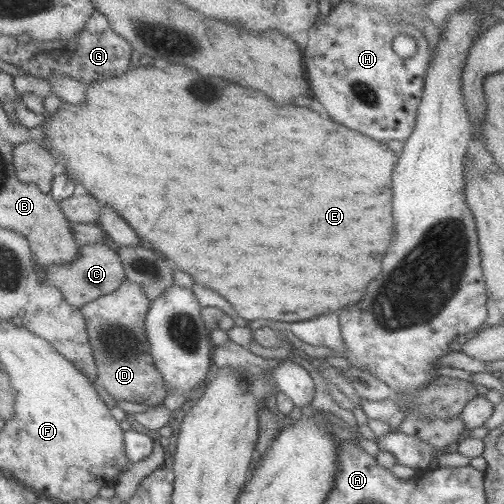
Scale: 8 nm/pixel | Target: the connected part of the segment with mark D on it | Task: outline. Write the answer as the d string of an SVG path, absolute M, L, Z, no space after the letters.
M126 279L114 292L88 302L81 311L86 319L88 342L92 346L100 384L116 401L141 402L154 407L164 401L166 387L149 353L145 320L150 303L143 286Z

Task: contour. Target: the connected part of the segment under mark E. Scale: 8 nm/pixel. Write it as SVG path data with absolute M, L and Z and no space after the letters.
M152 63L135 67L130 71L127 70L122 76L109 76L102 80L96 80L95 82L88 84L86 91L87 100L85 100L84 104L79 104L78 107L76 107L74 104L68 104L63 101L60 109L54 113L52 117L48 116L48 114L44 114L46 120L42 123L42 128L46 131L46 139L49 141L48 150L52 150L63 157L66 161L66 174L86 188L89 195L96 197L102 204L108 205L110 208L115 208L116 212L118 212L118 214L136 230L136 234L142 236L144 240L152 242L152 246L154 246L156 250L164 252L168 258L174 258L176 262L182 260L182 272L188 272L188 274L194 278L194 282L198 282L198 284L202 284L202 286L206 286L206 288L216 290L220 296L224 296L224 298L234 306L234 310L239 316L248 321L258 320L258 318L264 316L268 321L281 320L286 322L300 322L300 320L318 318L318 316L324 314L324 312L334 312L334 310L346 308L346 306L350 306L350 304L358 304L358 302L364 298L364 294L366 294L366 290L368 290L368 284L370 284L374 278L380 276L380 272L382 272L382 256L384 256L384 252L386 252L386 250L390 248L390 244L392 244L392 232L394 232L394 216L392 216L392 196L394 196L394 192L392 192L392 172L394 172L396 162L399 161L399 153L390 150L386 143L372 140L368 136L360 134L358 131L352 132L350 128L344 128L342 124L336 124L334 120L324 120L320 114L316 114L316 112L310 110L310 108L294 106L294 104L292 104L292 106L276 106L276 104L272 104L272 100L270 100L266 94L256 92L254 88L244 88L244 86L238 86L238 84L230 84L228 80L224 80L224 86L220 86L220 90L218 90L218 86L216 86L216 84L210 84L206 76L202 76L202 74L198 74L196 70L190 70L190 68L186 68L186 66L170 66L170 68L166 68L166 70L160 70L160 68L150 68L150 64Z

